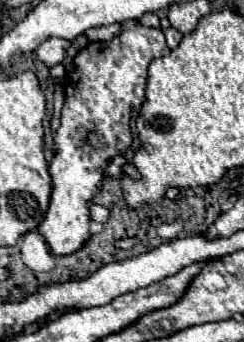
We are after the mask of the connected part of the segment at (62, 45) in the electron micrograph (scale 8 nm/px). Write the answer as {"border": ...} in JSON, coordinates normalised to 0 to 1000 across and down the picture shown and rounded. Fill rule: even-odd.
{"border":[[[201,111],[184,117],[160,140],[152,140],[152,170],[184,187],[184,193],[225,193],[242,181],[266,175],[275,146],[299,123],[291,117],[258,117],[258,111]]]}

